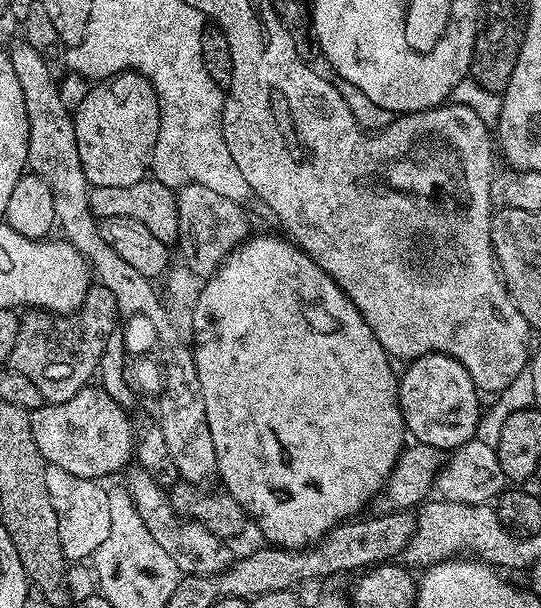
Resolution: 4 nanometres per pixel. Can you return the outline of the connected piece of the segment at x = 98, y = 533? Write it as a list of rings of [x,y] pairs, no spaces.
[[[47,466],[44,473],[44,481],[48,481],[48,497],[52,497],[52,509],[56,509],[56,521],[58,522],[58,536],[62,542],[62,551],[67,560],[86,561],[93,556],[96,549],[108,537],[108,529],[111,525],[111,517],[108,513],[108,491],[101,487],[101,482],[84,477],[76,477],[59,467]]]

